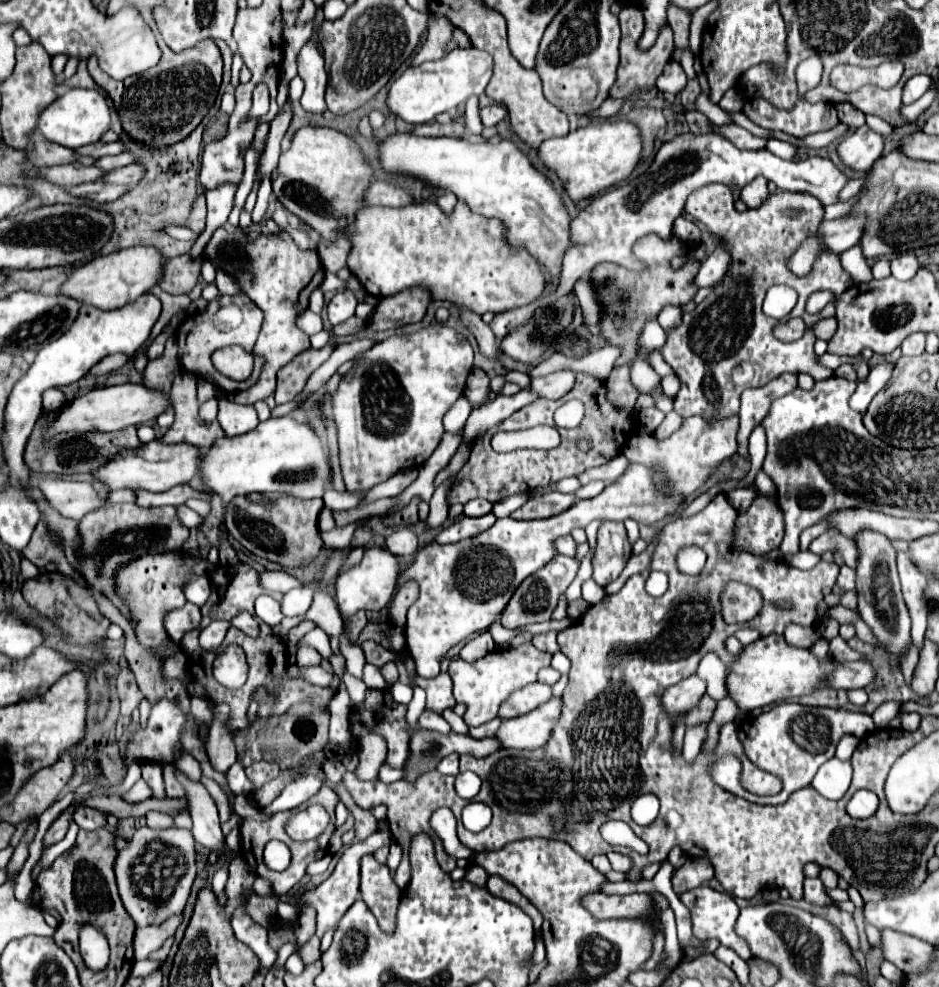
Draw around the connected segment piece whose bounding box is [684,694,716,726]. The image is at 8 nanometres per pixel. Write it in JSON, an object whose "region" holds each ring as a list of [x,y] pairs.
{"region":[[[704,694],[702,700],[698,702],[698,706],[694,706],[692,710],[686,712],[684,724],[694,726],[694,724],[700,724],[700,722],[710,722],[710,718],[714,714],[714,708],[716,708],[716,700],[712,700],[708,694]]]}

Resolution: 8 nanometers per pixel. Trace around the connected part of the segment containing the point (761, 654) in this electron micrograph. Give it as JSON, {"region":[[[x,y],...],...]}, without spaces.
{"region":[[[770,634],[758,638],[754,644],[748,644],[738,660],[732,664],[726,686],[732,700],[738,704],[742,712],[750,712],[754,708],[762,708],[774,702],[784,702],[788,698],[802,698],[816,692],[824,686],[826,676],[830,674],[828,666],[820,662],[810,648],[790,646],[784,636]]]}

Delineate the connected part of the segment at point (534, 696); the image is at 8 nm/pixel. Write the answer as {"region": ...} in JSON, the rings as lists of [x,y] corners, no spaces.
{"region":[[[534,682],[530,686],[524,686],[522,690],[516,690],[500,708],[500,718],[518,718],[522,714],[528,714],[536,710],[540,704],[548,702],[552,698],[552,688],[542,682]]]}

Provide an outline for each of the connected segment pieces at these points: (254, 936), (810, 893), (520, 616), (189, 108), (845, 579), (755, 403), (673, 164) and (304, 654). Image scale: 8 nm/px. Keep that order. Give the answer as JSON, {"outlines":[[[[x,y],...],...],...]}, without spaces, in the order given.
{"outlines":[[[[238,906],[234,910],[232,928],[234,928],[236,938],[252,948],[252,952],[258,956],[262,968],[274,966],[274,962],[278,958],[278,950],[268,944],[268,938],[266,938],[268,930],[260,928],[254,920],[250,920],[250,916],[244,912],[244,906]]],[[[806,878],[804,880],[804,898],[812,904],[832,904],[830,898],[826,896],[826,888],[822,886],[822,880],[820,878]]],[[[554,556],[544,568],[540,568],[538,572],[534,572],[532,576],[528,576],[514,592],[514,598],[510,600],[510,604],[506,606],[504,614],[502,614],[502,624],[506,628],[518,628],[518,626],[524,626],[524,624],[534,624],[534,622],[546,622],[550,620],[554,608],[556,608],[556,602],[558,602],[558,596],[572,584],[576,572],[580,568],[580,562],[576,558],[570,558],[570,556]]],[[[160,34],[156,42],[162,50],[158,66],[134,76],[134,80],[112,80],[98,68],[98,60],[88,62],[88,72],[110,94],[124,130],[148,146],[164,148],[186,138],[212,108],[222,82],[222,58],[212,40],[206,40],[206,54],[176,54],[162,42]]],[[[842,566],[840,568],[840,576],[838,576],[838,582],[836,582],[838,586],[842,586],[846,592],[850,592],[850,590],[854,590],[856,588],[856,572],[852,570],[852,568],[848,568],[848,566]]],[[[782,374],[780,378],[768,382],[762,388],[750,388],[742,392],[740,404],[740,430],[738,430],[738,454],[748,460],[748,452],[744,450],[744,440],[750,436],[752,428],[764,420],[768,408],[774,398],[788,394],[788,390],[796,388],[796,376]]],[[[718,132],[678,134],[676,138],[662,144],[644,174],[638,174],[636,178],[606,190],[572,220],[572,248],[564,254],[562,284],[552,294],[558,294],[556,300],[564,294],[570,294],[574,282],[582,276],[588,276],[590,270],[594,270],[594,266],[602,262],[612,262],[632,272],[646,270],[646,264],[634,258],[634,242],[646,234],[658,234],[660,238],[670,240],[672,224],[680,216],[686,196],[692,190],[698,190],[710,182],[722,182],[730,190],[740,190],[756,176],[764,176],[784,190],[792,190],[794,180],[796,192],[814,194],[824,206],[836,204],[840,200],[842,188],[850,182],[850,178],[840,172],[838,166],[828,158],[816,156],[788,162],[774,156],[770,150],[740,150]]],[[[302,646],[298,650],[298,656],[296,656],[296,664],[298,664],[298,670],[300,668],[306,668],[306,666],[316,666],[320,664],[320,654],[314,650],[314,648],[308,648],[308,646]]]]}

